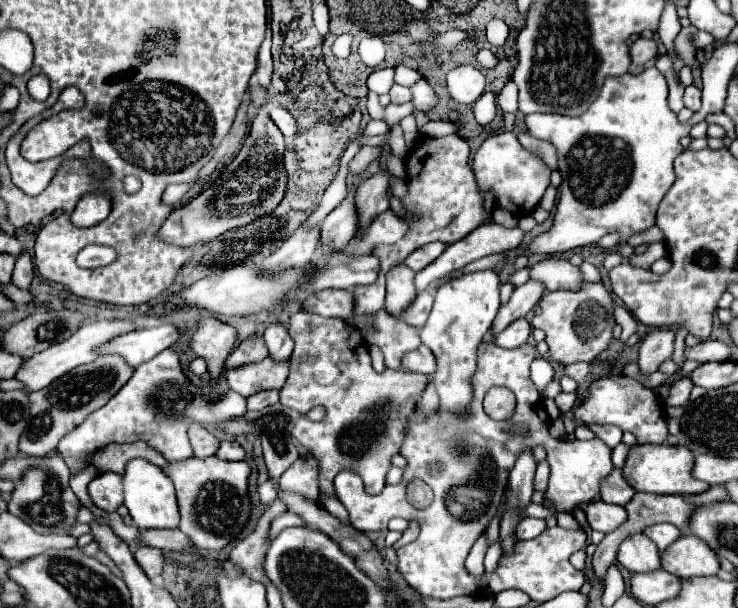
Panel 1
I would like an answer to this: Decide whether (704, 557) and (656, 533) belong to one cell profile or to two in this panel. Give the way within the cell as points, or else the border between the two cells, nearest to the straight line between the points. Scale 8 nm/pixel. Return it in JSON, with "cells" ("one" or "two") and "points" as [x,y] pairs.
{"cells":"two","points":[[661,552],[667,550],[667,548],[671,546],[672,543],[675,543],[676,539],[679,539],[684,533]]}

